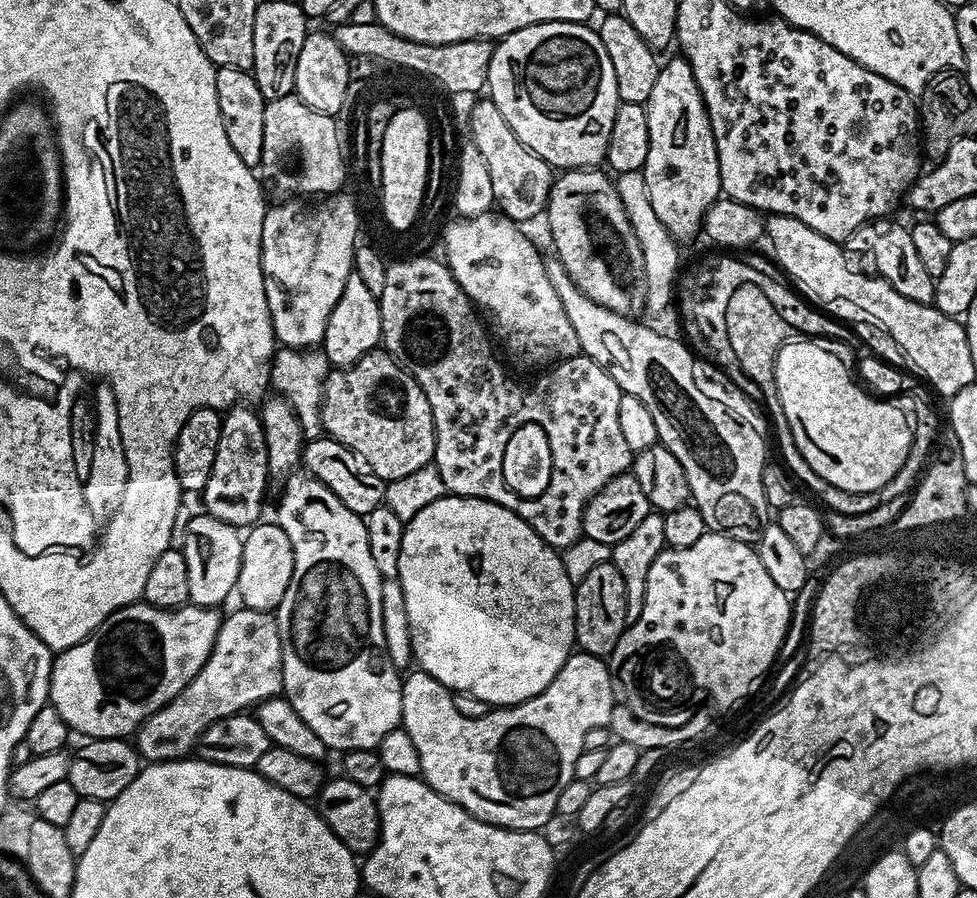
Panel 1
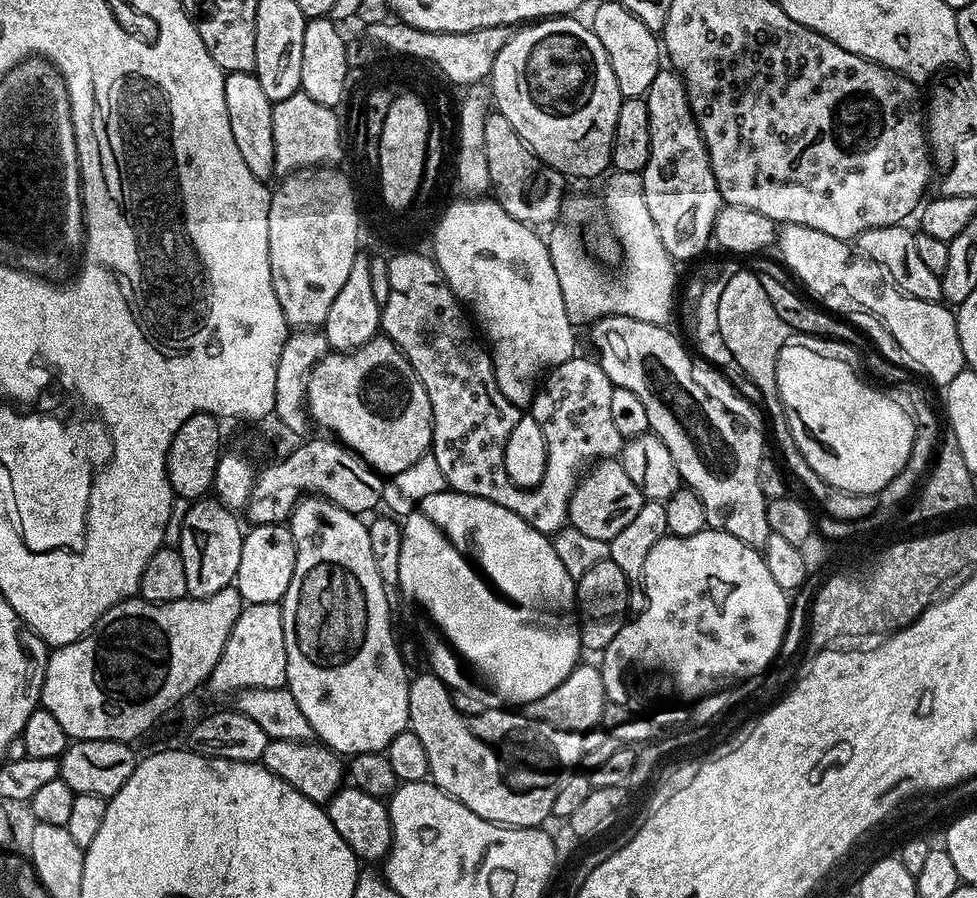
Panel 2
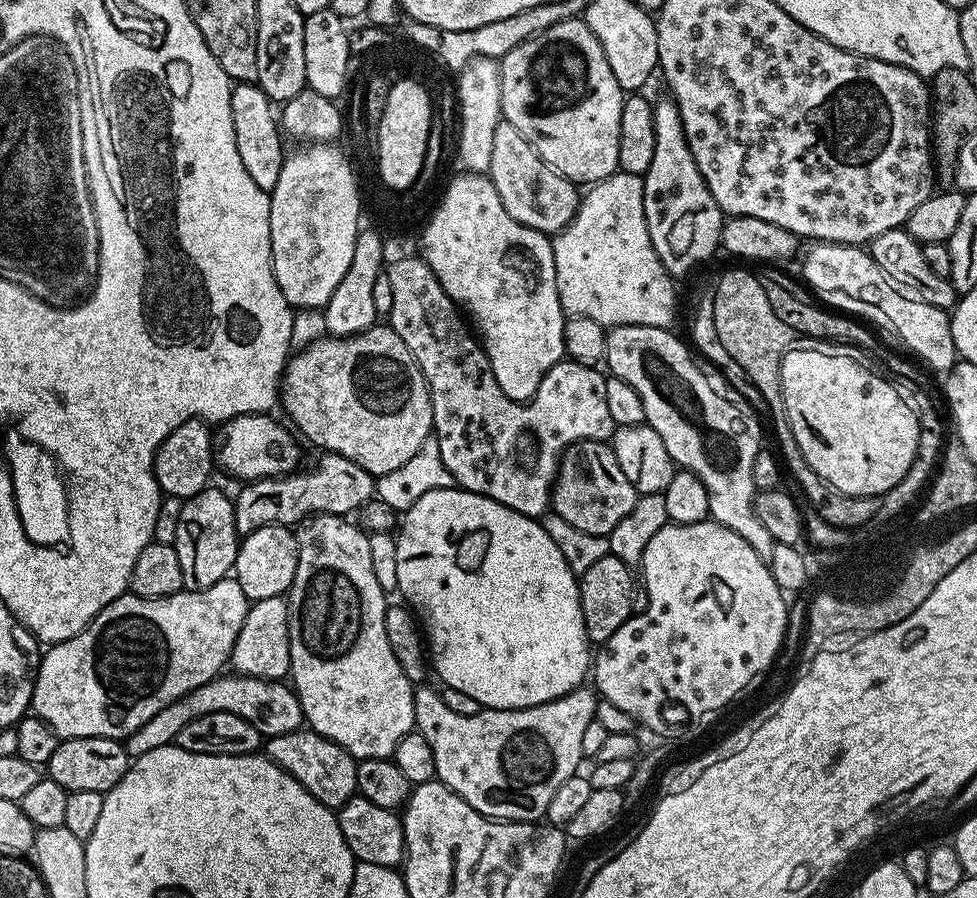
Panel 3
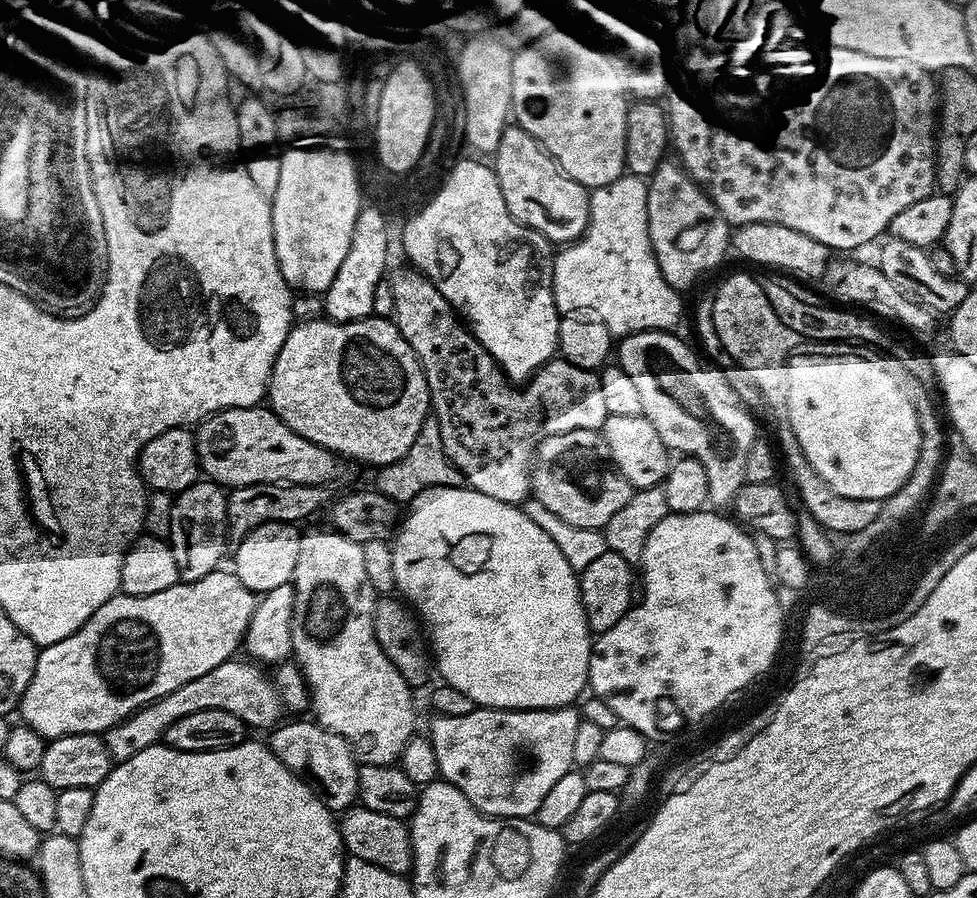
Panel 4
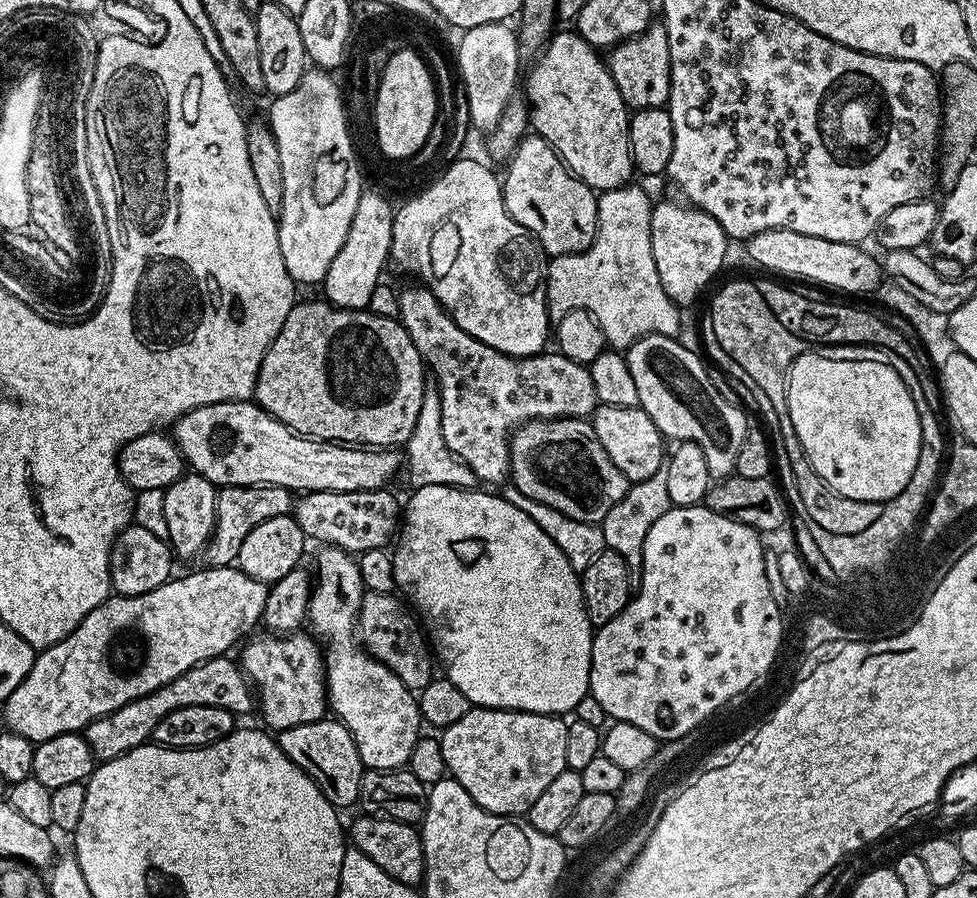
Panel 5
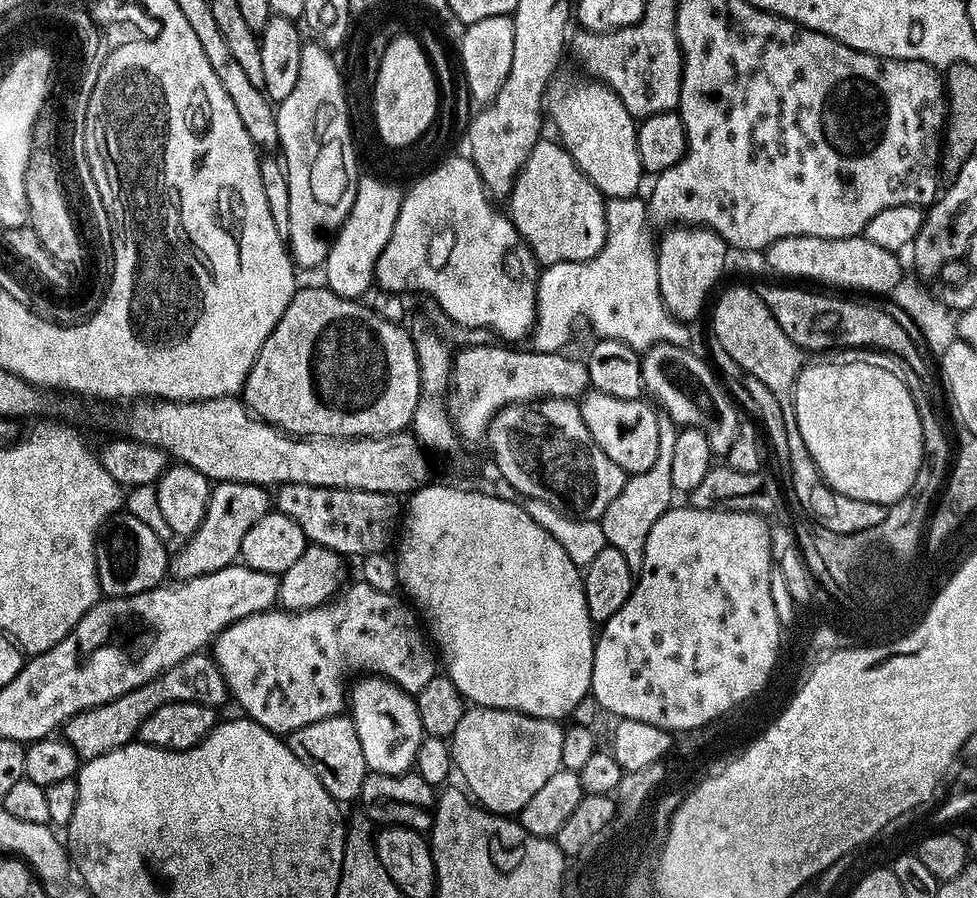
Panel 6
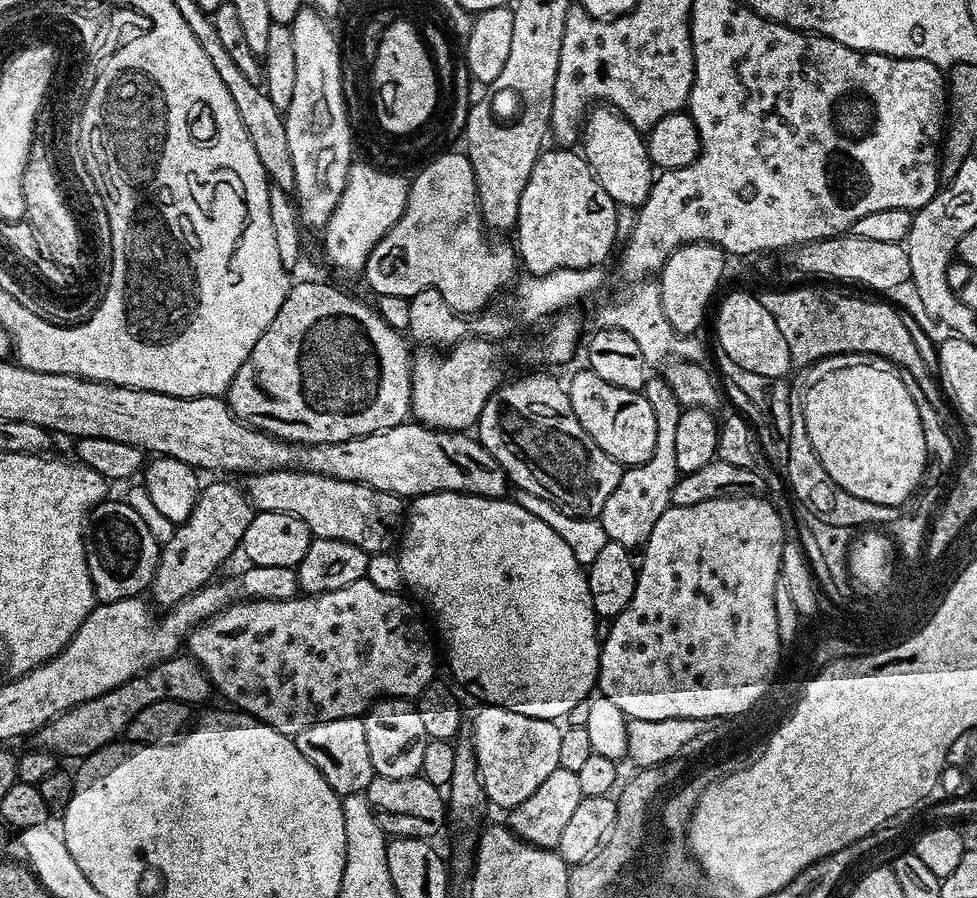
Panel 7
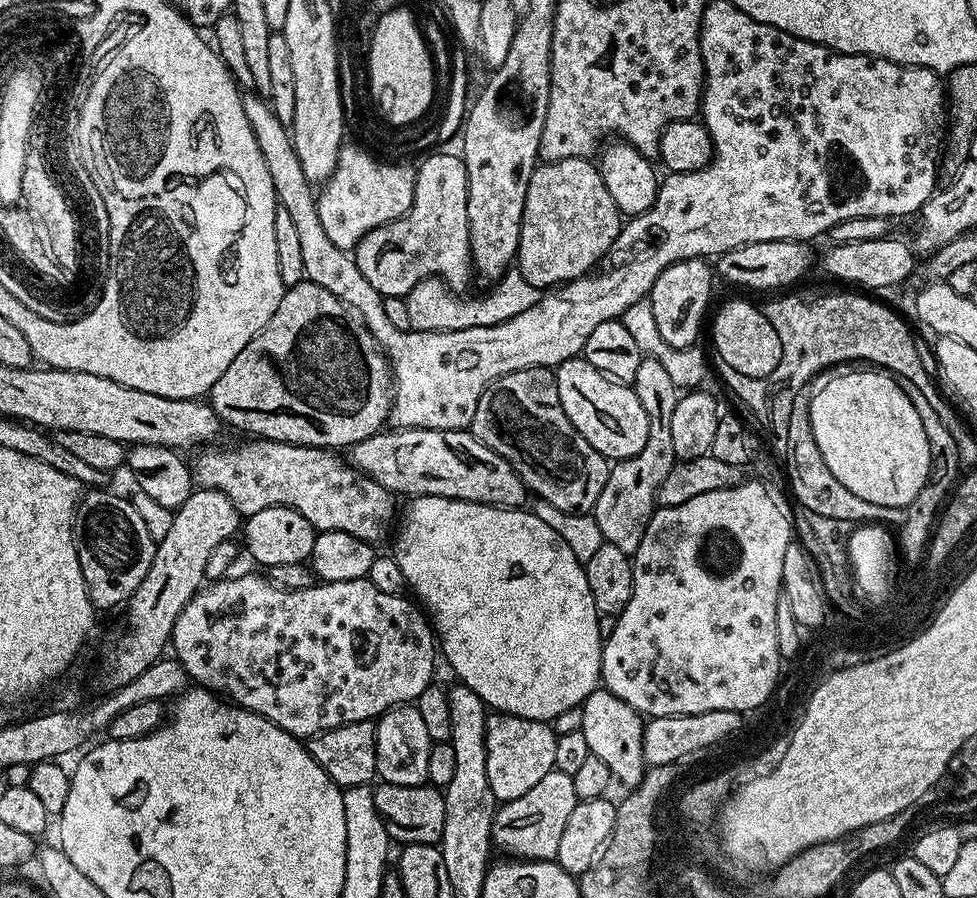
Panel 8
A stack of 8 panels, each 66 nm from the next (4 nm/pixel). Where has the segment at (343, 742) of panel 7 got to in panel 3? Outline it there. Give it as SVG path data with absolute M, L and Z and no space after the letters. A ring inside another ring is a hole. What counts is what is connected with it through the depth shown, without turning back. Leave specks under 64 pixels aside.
M301 730L288 734L269 736L266 740L266 755L273 760L286 774L290 774L322 806L339 810L356 791L356 757L330 738L311 730Z

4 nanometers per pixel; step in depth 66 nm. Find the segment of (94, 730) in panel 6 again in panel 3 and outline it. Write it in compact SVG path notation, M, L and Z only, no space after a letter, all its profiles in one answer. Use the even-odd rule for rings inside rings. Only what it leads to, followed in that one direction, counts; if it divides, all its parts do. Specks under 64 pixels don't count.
M239 674L228 675L215 676L210 682L170 702L164 710L158 710L158 714L154 714L144 726L138 726L138 730L126 737L129 757L150 754L150 750L158 750L158 746L173 743L182 726L186 726L186 722L194 722L194 718L202 718L202 714L238 714L238 718L246 718L246 722L250 722L250 726L254 726L254 730L258 730L264 738L301 731L305 723L304 711L300 699L287 683Z

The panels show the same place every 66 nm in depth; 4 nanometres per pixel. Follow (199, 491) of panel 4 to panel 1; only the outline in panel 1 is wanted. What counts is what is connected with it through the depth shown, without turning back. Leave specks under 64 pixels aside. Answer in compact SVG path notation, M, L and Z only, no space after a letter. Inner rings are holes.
M207 514L199 515L182 528L182 551L190 578L190 601L200 608L216 608L228 595L231 597L235 593L242 566L244 536L241 529L230 526L218 518Z

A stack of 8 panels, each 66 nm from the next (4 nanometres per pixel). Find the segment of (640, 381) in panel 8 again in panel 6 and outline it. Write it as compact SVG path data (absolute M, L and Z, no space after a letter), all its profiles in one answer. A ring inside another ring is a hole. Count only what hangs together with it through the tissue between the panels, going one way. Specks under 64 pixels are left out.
M663 414L657 415L656 421L658 422L658 458L654 458L654 466L650 466L650 470L631 473L625 479L622 490L618 490L618 498L614 498L610 506L606 506L599 519L607 547L619 550L625 556L633 574L638 574L642 570L646 554L646 538L650 538L650 530L654 530L654 522L658 522L658 518L662 518L662 514L666 514L674 504L670 470L674 466L674 442L678 425L669 416Z

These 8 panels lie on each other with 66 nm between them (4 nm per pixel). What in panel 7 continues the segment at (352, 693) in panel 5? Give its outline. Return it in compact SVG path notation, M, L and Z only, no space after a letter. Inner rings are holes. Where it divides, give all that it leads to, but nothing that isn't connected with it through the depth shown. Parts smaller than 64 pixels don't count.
M408 698L377 700L362 717L366 726L366 743L370 750L370 762L374 762L376 775L386 778L410 778L419 776L422 757L429 738L422 727L415 703Z

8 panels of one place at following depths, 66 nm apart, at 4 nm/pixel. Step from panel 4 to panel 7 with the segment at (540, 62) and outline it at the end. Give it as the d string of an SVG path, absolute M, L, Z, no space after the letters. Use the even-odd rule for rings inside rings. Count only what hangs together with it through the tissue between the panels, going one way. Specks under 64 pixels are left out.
M596 106L587 113L582 124L582 155L590 166L598 186L610 194L618 206L639 208L648 197L656 174L649 162L647 143L641 131L621 116L615 108Z

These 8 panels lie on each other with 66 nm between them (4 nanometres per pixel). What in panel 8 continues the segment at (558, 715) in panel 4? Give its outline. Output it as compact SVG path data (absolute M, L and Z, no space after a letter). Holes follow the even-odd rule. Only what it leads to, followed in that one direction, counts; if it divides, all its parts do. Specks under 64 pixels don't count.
M507 714L489 715L486 730L486 778L490 778L490 790L494 790L497 801L522 798L526 790L530 790L537 782L542 782L546 774L553 772L556 767L556 737L551 723L542 720Z

